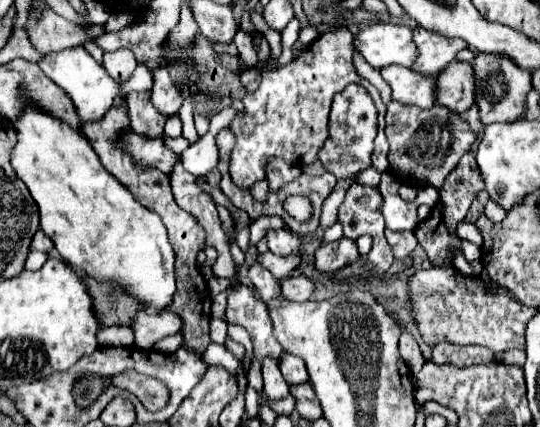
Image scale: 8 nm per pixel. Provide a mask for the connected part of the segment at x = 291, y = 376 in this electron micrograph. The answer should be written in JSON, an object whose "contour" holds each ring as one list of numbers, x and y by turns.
{"contour":[[281,354,279,358,279,368,281,368,281,374,283,378,287,380,287,384,291,386,297,386,301,382,309,382,309,374,307,374,307,368,305,364,301,362,301,358,297,356,291,356,291,354]]}

